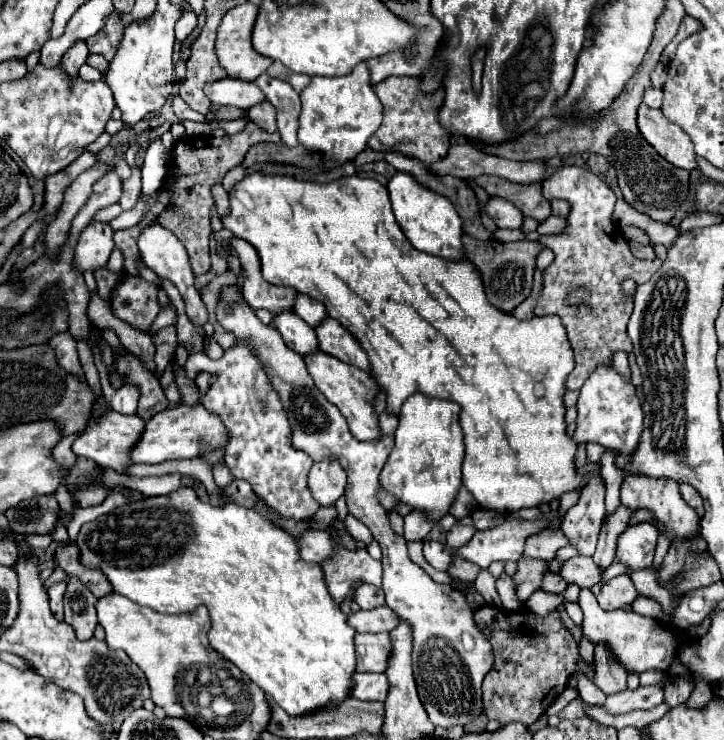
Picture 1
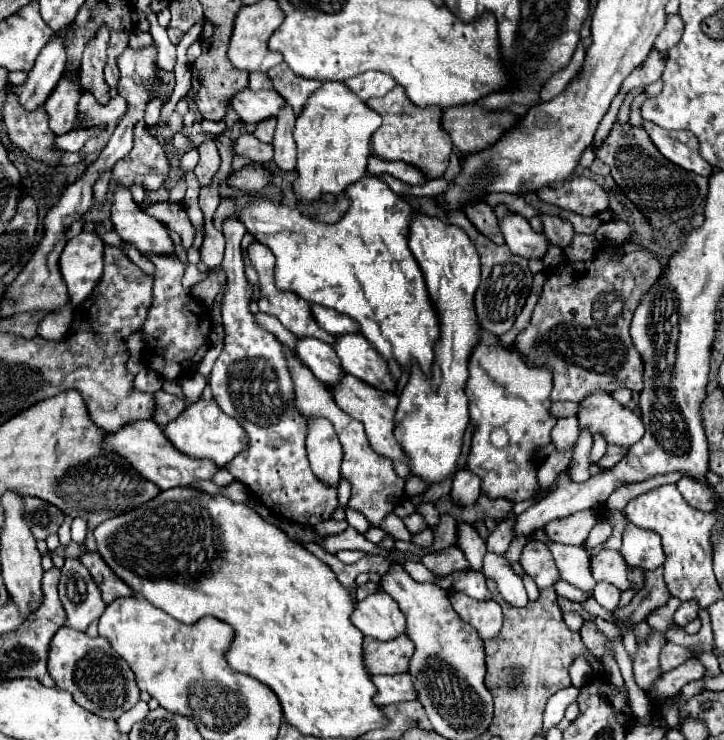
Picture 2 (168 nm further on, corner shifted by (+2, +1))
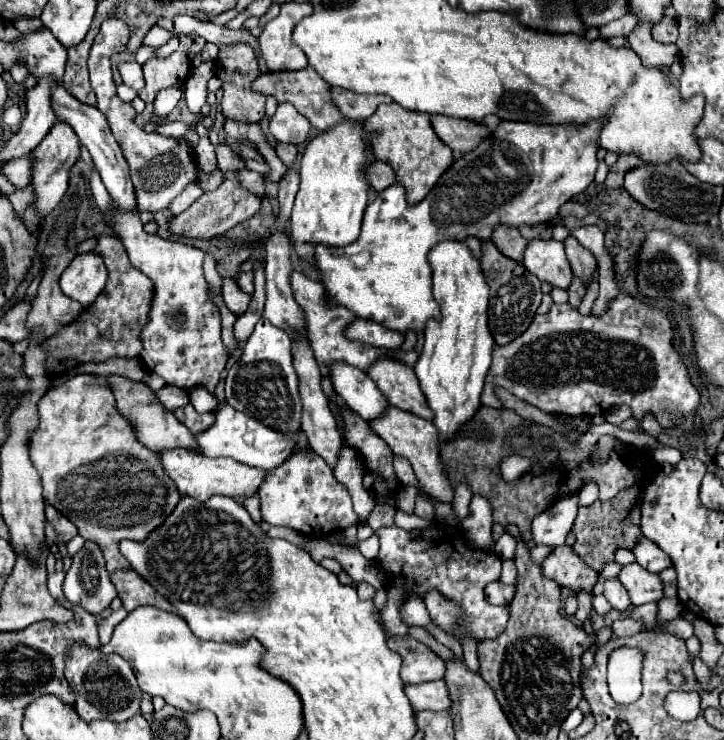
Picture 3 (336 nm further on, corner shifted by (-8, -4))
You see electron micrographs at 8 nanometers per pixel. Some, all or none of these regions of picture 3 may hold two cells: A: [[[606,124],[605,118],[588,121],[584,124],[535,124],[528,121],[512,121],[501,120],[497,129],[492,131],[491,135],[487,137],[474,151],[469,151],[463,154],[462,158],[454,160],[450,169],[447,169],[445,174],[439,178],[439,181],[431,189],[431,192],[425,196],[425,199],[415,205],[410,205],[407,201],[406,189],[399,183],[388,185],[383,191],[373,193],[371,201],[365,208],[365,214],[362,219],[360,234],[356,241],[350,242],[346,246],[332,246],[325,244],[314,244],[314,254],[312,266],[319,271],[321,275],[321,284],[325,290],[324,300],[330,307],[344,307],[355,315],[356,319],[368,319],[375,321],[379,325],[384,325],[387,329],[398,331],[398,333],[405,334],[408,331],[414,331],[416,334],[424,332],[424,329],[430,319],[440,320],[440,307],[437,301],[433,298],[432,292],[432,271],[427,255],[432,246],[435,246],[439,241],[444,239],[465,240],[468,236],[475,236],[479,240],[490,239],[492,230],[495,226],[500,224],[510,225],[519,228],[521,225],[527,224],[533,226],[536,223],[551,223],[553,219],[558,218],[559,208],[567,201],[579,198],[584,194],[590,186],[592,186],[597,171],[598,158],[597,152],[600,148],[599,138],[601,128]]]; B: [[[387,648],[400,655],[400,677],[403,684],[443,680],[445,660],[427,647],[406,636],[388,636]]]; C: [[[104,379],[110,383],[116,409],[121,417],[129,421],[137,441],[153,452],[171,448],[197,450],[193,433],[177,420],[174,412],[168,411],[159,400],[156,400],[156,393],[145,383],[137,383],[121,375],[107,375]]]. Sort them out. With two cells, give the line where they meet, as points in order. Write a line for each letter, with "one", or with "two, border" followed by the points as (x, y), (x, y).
A: one
B: one
C: one

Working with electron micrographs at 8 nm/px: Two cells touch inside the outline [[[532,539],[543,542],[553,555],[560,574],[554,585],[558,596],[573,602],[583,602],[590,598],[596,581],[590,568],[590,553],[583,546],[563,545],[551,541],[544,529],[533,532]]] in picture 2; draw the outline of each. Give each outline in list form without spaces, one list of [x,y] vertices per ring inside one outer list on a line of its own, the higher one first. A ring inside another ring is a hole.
[[[544,529],[533,532],[532,539],[543,542],[553,555],[555,564],[560,574],[560,579],[565,580],[573,587],[580,588],[586,594],[593,593],[596,581],[590,568],[590,553],[583,546],[563,545],[551,541],[545,535]]]
[[[559,579],[557,584],[554,585],[554,589],[558,596],[563,596],[567,600],[573,602],[583,602],[590,598],[591,594],[586,594],[586,592],[581,591],[580,588],[573,587],[572,584],[568,584],[565,580]]]

